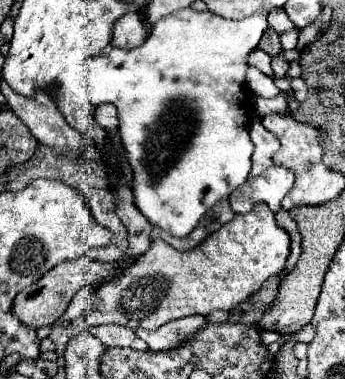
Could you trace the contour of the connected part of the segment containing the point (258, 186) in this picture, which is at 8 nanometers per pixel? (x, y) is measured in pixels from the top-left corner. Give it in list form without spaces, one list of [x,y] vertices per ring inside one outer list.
[[[272,165],[262,175],[248,179],[244,185],[240,185],[240,189],[234,189],[230,195],[230,207],[236,213],[250,213],[254,205],[266,203],[276,213],[280,209],[280,201],[292,189],[292,185],[292,171]]]

